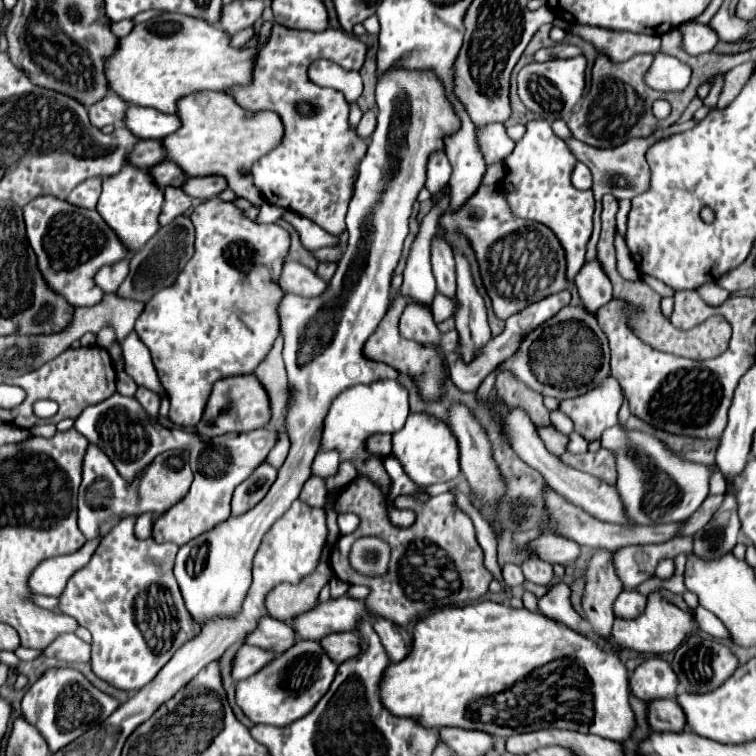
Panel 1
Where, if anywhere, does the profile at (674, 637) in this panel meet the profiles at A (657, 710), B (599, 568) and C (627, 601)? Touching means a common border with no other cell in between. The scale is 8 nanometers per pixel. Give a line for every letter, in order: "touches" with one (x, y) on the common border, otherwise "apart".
A: apart
B: touches (612, 625)
C: touches (636, 616)

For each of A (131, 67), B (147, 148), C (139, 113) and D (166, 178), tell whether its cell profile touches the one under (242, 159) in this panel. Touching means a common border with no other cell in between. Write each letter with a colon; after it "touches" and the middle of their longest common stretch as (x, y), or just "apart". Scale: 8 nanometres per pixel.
A: touches (197, 91)
B: touches (164, 149)
C: touches (177, 129)
D: touches (179, 166)

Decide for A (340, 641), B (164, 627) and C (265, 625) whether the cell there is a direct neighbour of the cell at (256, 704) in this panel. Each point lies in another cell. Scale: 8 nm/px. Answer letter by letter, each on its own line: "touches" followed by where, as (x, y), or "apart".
A: touches (327, 654)
B: apart
C: touches (289, 648)

